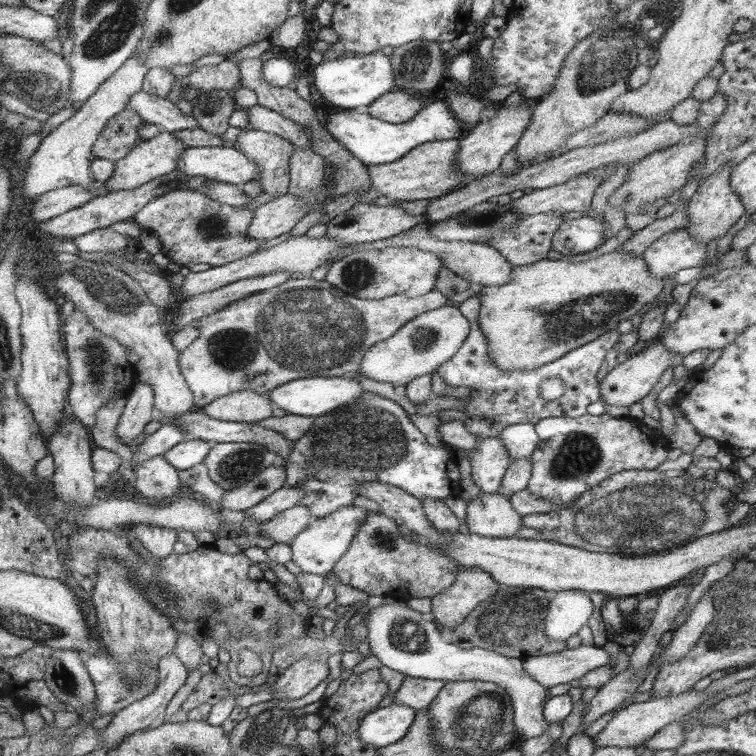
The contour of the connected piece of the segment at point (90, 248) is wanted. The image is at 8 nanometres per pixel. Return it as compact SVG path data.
M99 228L73 239L82 252L124 252L128 248L128 238L111 228Z

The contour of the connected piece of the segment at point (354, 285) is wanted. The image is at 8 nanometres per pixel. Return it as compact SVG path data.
M412 247L354 251L331 265L325 280L342 292L365 300L427 295L428 292L436 291L440 270L444 268L444 262L440 261L438 254Z

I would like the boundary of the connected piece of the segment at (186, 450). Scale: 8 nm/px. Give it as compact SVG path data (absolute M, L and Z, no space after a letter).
M190 439L183 440L173 446L168 452L163 454L164 460L167 460L174 468L188 470L196 464L200 464L206 458L208 451L213 444L205 440Z

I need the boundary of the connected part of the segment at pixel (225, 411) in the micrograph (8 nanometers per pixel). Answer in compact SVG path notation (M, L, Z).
M248 390L229 393L223 399L216 399L215 403L201 408L201 411L216 420L263 424L272 416L273 407L268 394L260 395Z

